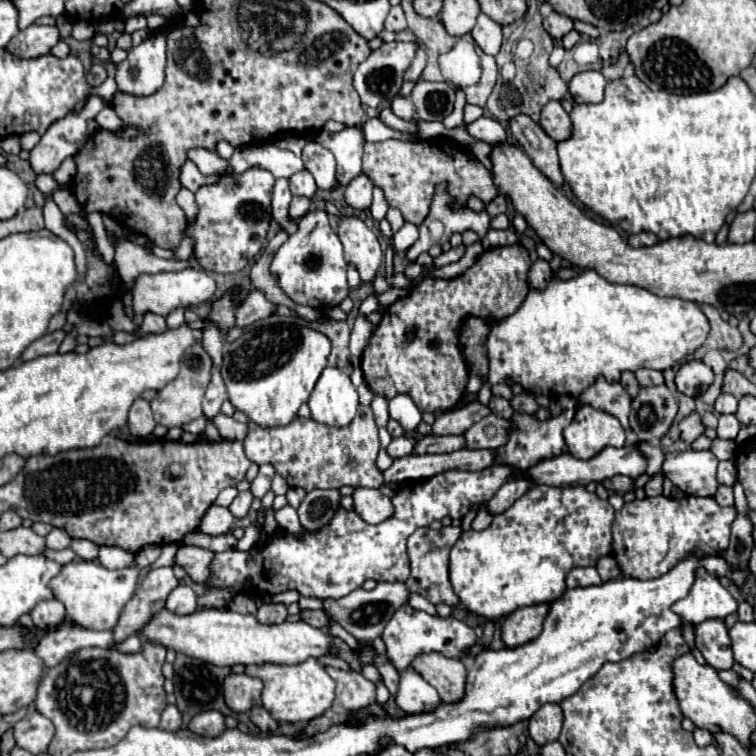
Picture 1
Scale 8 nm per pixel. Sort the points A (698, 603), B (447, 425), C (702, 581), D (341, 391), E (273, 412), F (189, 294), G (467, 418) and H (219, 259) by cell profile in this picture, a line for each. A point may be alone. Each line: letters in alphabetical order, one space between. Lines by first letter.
A C
B G
D
E
F
H

